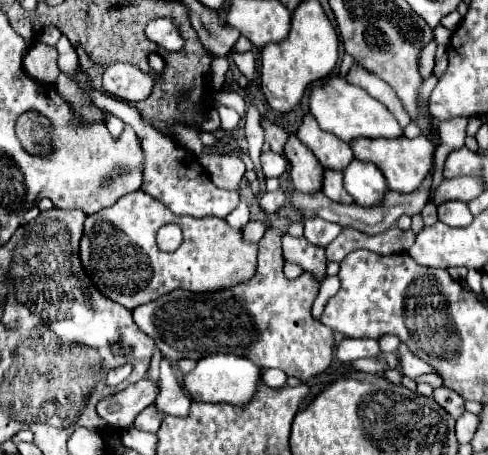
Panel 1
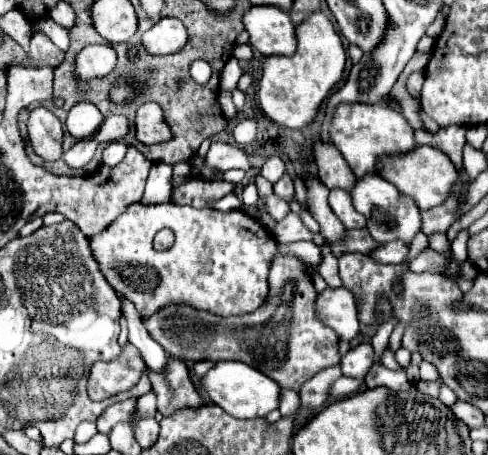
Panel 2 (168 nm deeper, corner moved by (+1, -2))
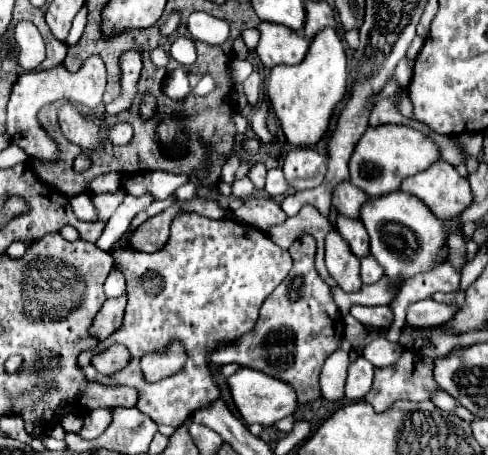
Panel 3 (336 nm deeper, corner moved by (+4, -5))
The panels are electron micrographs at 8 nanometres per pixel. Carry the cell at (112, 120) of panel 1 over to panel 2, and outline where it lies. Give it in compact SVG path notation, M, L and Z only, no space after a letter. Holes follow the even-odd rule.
M112 141L112 143L106 145L102 161L106 165L116 165L116 163L120 163L124 159L124 155L126 155L126 145L124 143L118 143L118 141Z

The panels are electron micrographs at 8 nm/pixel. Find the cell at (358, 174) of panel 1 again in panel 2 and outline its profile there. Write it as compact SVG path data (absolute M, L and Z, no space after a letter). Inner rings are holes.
M364 175L364 179L356 179L350 197L354 209L366 217L368 231L378 243L402 239L404 243L410 245L412 237L420 231L420 211L416 203L410 197L402 195L392 183L388 183L380 175Z

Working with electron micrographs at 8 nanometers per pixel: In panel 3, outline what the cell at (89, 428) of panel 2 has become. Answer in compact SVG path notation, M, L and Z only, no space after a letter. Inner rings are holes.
M67 414L65 418L61 418L61 426L65 428L65 432L79 432L83 426L83 418L79 414Z

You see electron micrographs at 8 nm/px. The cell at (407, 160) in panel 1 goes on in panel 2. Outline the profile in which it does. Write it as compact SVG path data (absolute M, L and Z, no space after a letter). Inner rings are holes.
M418 145L412 151L408 151L408 155L394 155L392 159L380 159L380 167L382 167L380 175L392 185L396 185L402 195L412 197L420 209L440 205L448 197L448 191L456 181L456 169L450 157L430 145Z

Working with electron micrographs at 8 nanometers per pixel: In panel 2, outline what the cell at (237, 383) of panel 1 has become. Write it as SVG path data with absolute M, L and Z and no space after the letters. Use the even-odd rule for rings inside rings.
M218 361L214 367L202 377L202 389L210 397L210 401L222 407L226 413L238 419L252 419L252 417L266 417L272 409L278 407L280 387L248 363L236 361Z

